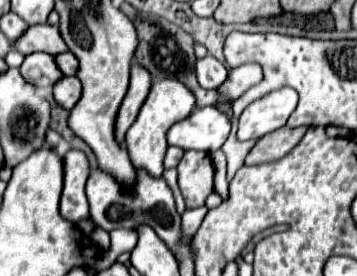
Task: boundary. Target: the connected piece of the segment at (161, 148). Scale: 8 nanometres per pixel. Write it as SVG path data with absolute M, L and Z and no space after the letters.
M160 79L154 81L150 87L150 93L138 113L138 119L134 121L134 125L128 129L126 133L126 149L130 153L130 159L134 163L134 167L144 167L148 169L150 175L162 175L162 157L166 153L166 131L176 123L182 121L184 117L188 117L194 109L194 93L176 79Z

